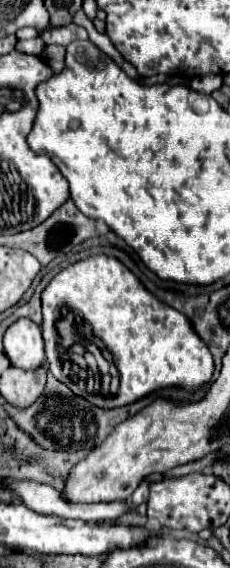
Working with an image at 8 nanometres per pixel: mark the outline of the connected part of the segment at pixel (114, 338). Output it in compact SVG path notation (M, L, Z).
M89 256L61 270L41 292L41 306L47 366L57 380L69 384L67 376L61 376L61 360L57 352L55 324L61 318L61 306L75 310L113 354L113 362L119 370L119 390L111 396L83 394L89 402L101 408L125 406L167 386L197 390L201 384L211 380L213 358L207 344L197 336L191 320L151 294L115 256Z

